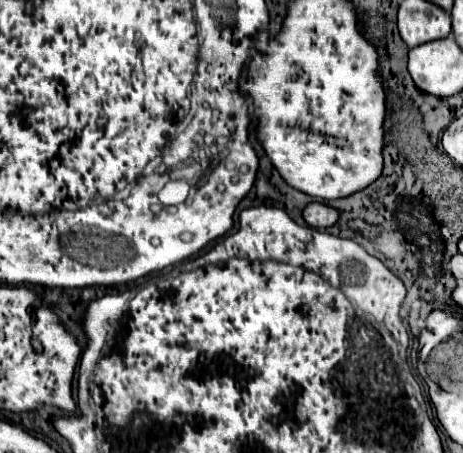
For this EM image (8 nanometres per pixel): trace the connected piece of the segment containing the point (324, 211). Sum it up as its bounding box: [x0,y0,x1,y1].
[303,202,341,228]

